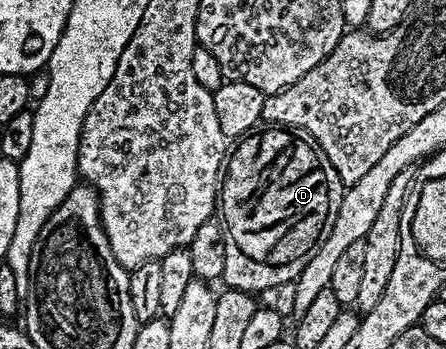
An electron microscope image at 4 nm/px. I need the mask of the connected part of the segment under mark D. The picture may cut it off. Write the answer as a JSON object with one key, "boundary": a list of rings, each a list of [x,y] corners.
{"boundary":[[[266,126],[241,137],[235,144],[238,145],[233,145],[220,180],[220,219],[226,243],[222,280],[226,288],[264,294],[269,288],[297,280],[316,250],[320,250],[336,222],[344,185],[320,142],[302,128]]]}

